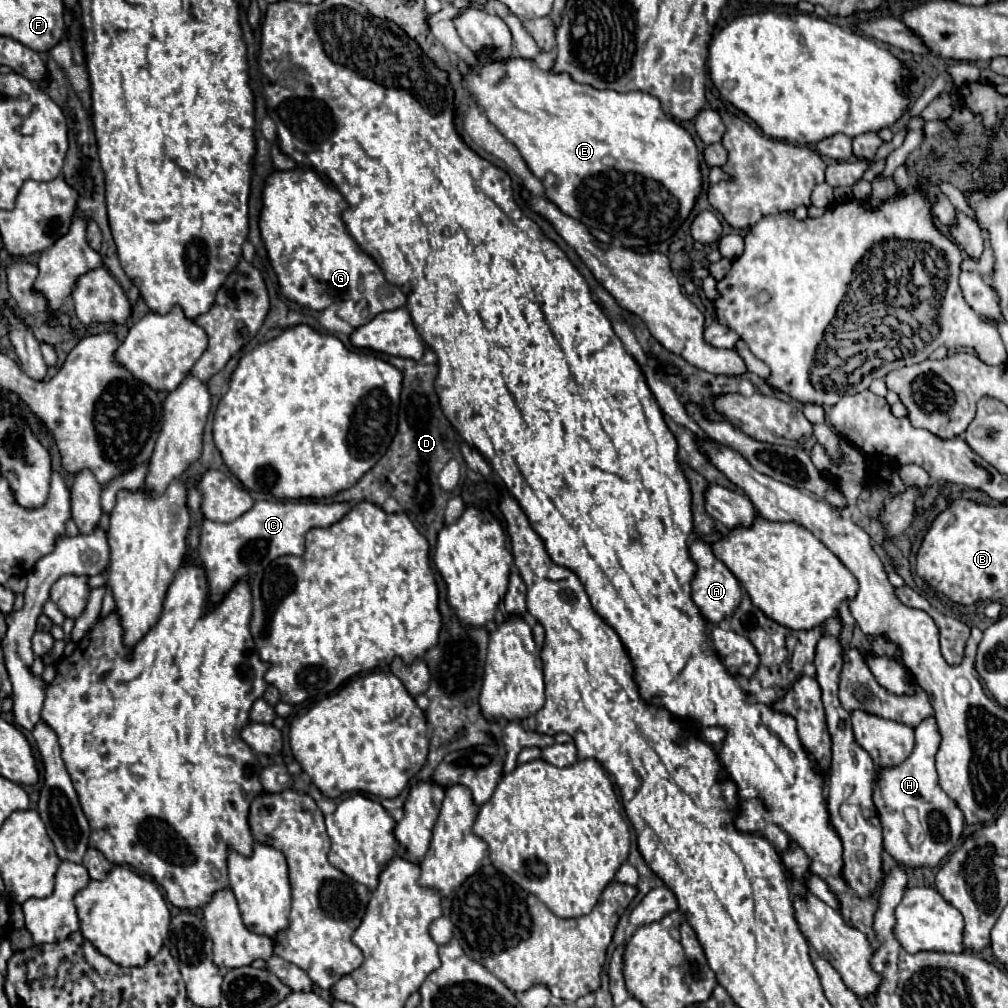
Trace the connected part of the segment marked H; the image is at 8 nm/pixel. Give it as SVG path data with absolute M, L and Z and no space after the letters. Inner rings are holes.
M934 717L924 719L916 729L916 743L912 755L900 763L898 767L890 767L882 771L882 779L874 787L874 803L878 807L878 815L884 831L884 847L888 855L892 855L902 867L936 867L940 861L956 847L964 819L962 811L954 805L954 801L938 787L938 775L934 767L934 757L940 747L940 731ZM914 807L920 815L920 825L924 829L920 841L910 841L910 823L904 817L904 809Z

